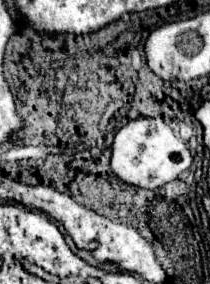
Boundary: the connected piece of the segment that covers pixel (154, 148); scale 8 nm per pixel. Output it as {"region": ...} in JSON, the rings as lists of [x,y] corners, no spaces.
{"region":[[[136,118],[122,126],[112,142],[112,158],[110,168],[112,172],[124,180],[126,184],[156,190],[166,182],[178,178],[184,170],[192,164],[190,150],[186,142],[170,130],[170,126],[162,118]]]}

